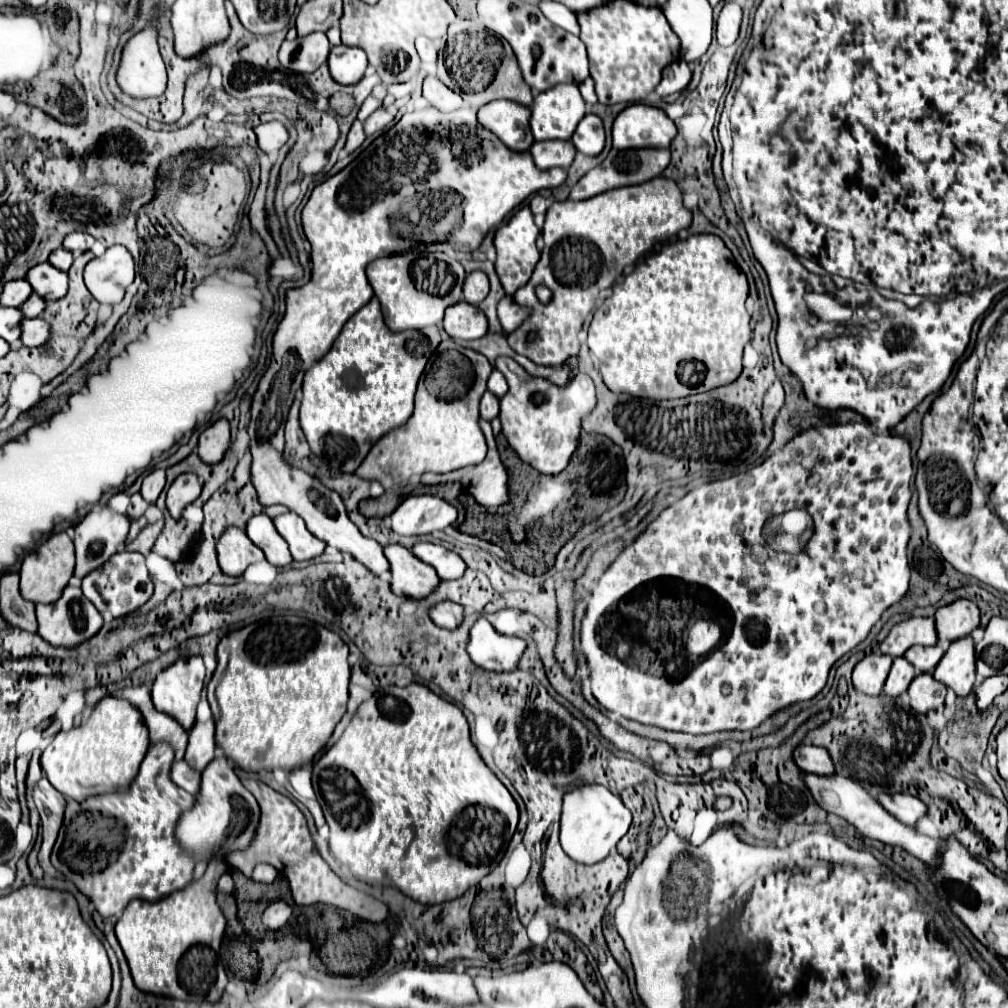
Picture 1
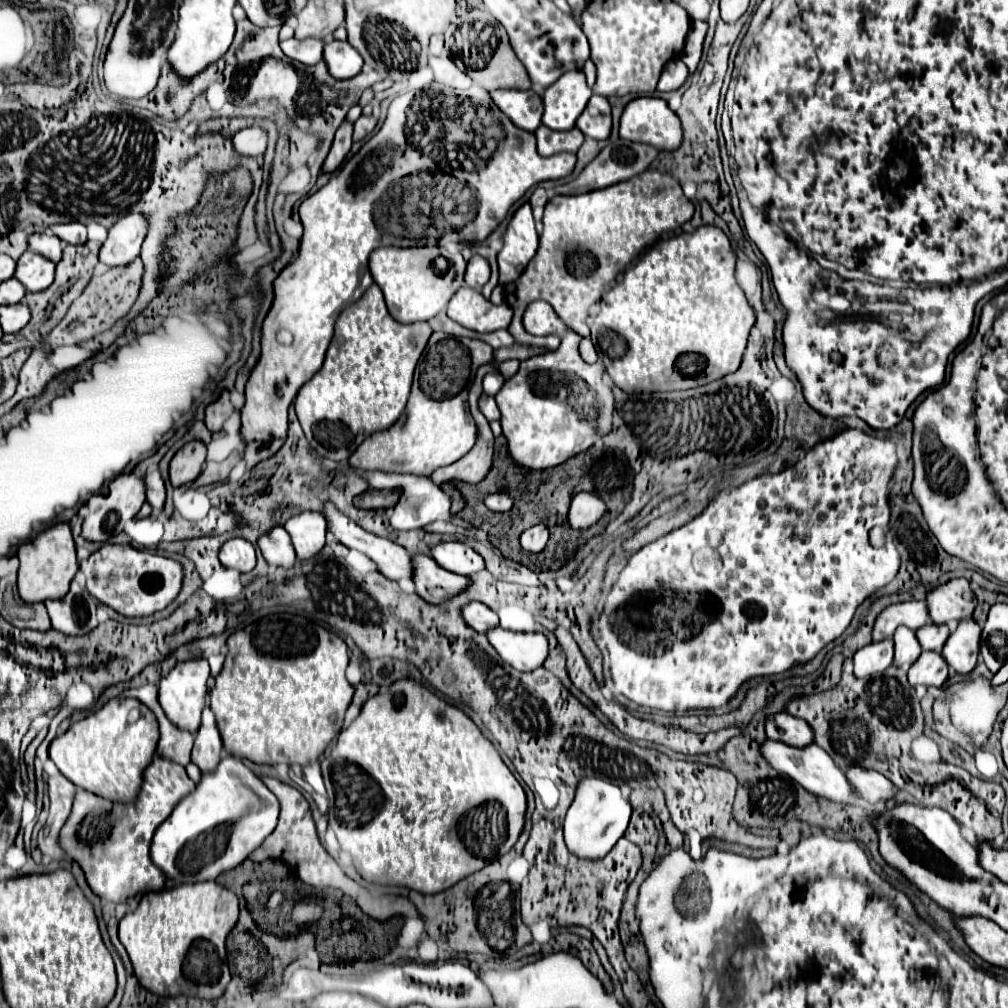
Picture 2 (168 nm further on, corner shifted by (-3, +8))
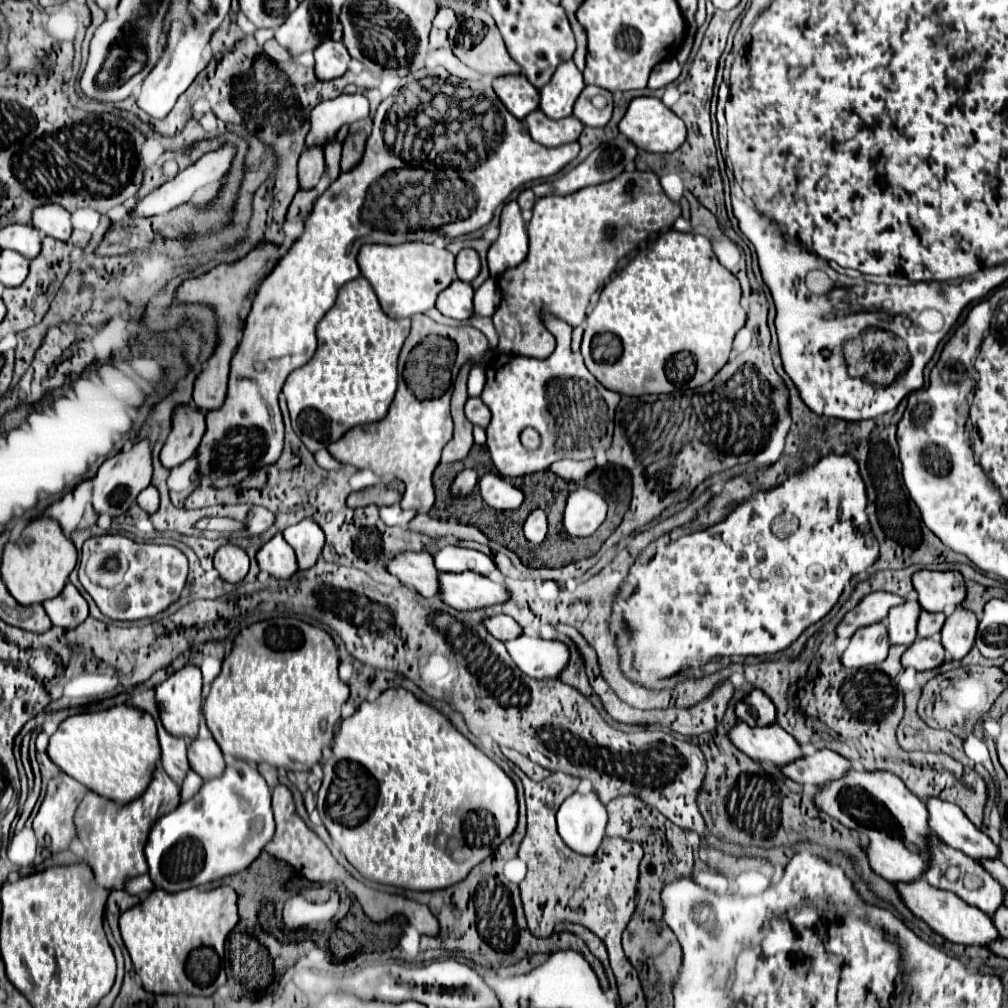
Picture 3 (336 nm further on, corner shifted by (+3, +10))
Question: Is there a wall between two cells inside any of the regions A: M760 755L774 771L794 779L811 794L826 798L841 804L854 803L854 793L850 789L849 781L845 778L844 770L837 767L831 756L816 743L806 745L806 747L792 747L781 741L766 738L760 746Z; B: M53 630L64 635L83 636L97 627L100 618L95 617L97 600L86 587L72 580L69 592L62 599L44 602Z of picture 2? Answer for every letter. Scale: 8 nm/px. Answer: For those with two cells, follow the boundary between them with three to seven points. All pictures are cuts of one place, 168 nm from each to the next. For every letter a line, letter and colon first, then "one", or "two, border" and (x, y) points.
A: one
B: one

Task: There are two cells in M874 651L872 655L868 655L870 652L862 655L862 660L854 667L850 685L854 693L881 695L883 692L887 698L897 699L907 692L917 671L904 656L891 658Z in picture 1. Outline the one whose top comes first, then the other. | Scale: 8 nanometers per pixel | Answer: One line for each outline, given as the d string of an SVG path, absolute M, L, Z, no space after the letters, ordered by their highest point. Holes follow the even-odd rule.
M877 650L874 651L872 655L868 655L870 652L864 653L862 660L854 667L850 684L854 693L860 691L866 695L881 695L883 692L893 658Z
M904 656L893 658L891 671L884 684L883 693L887 695L887 698L897 699L907 692L916 675L917 671L910 666Z

